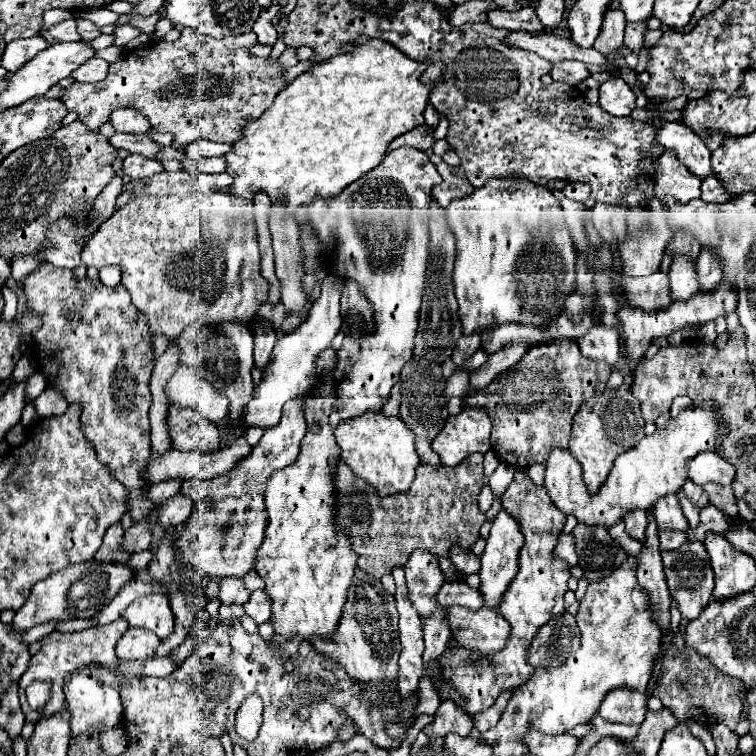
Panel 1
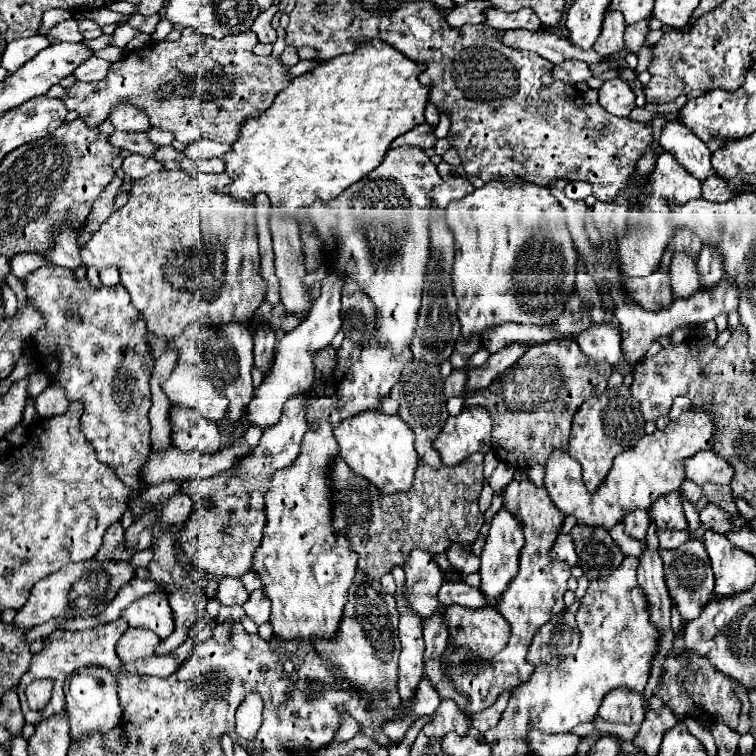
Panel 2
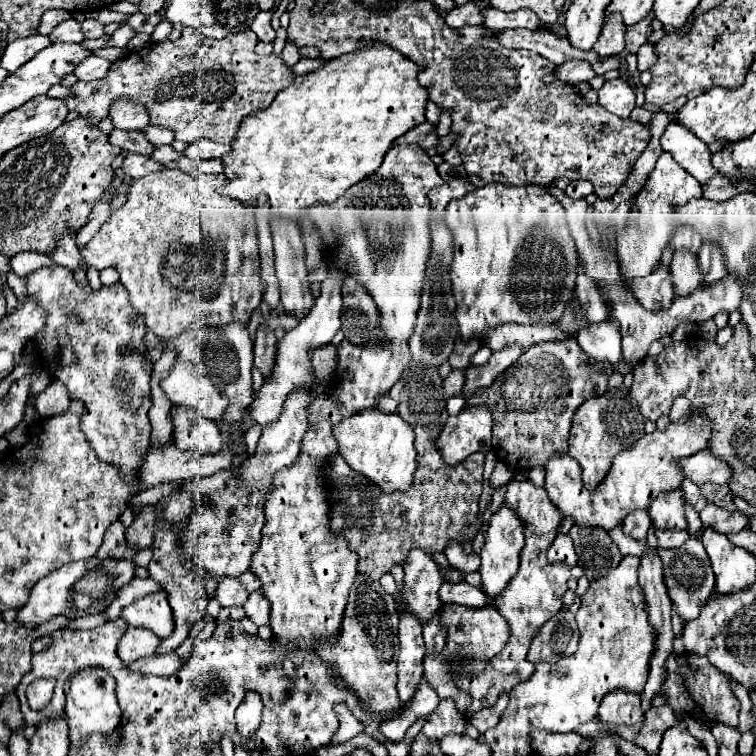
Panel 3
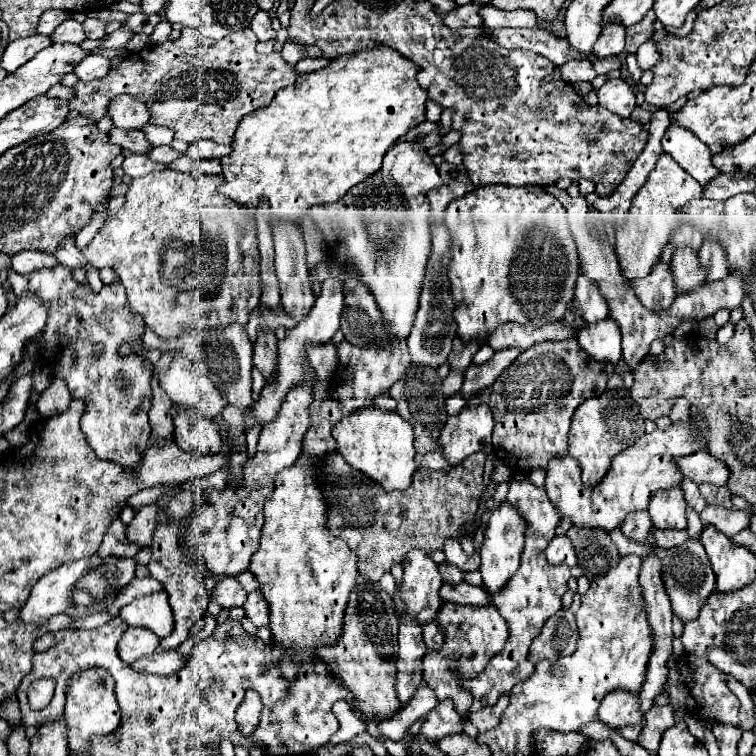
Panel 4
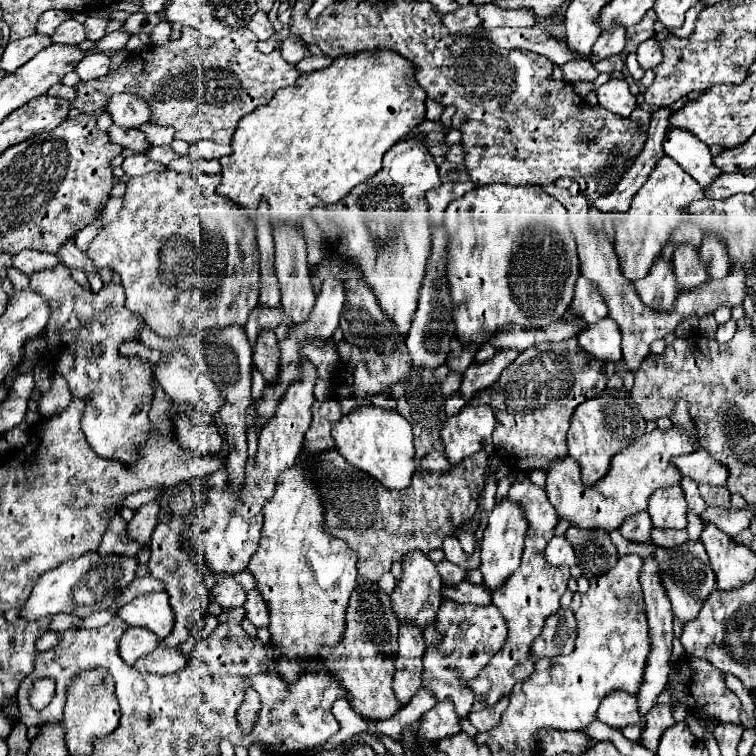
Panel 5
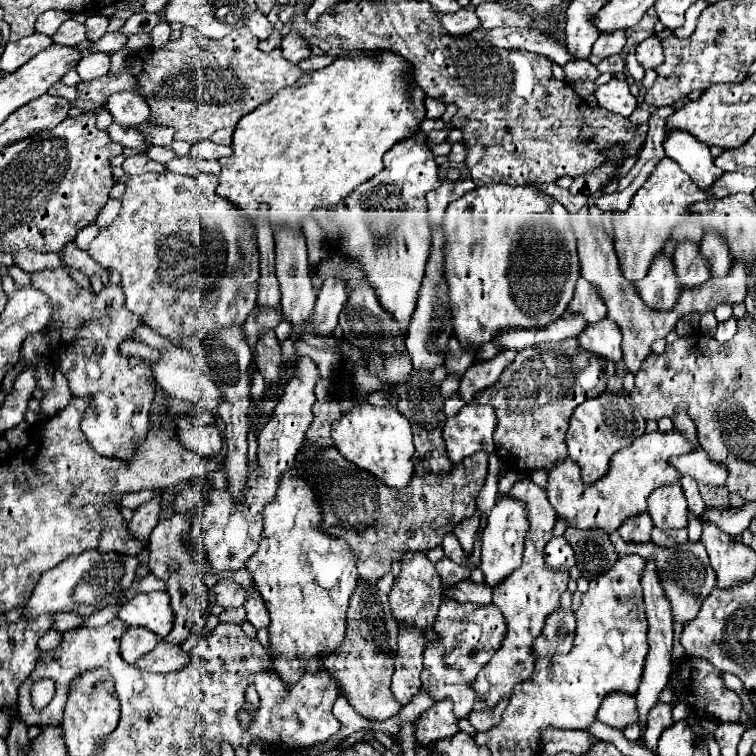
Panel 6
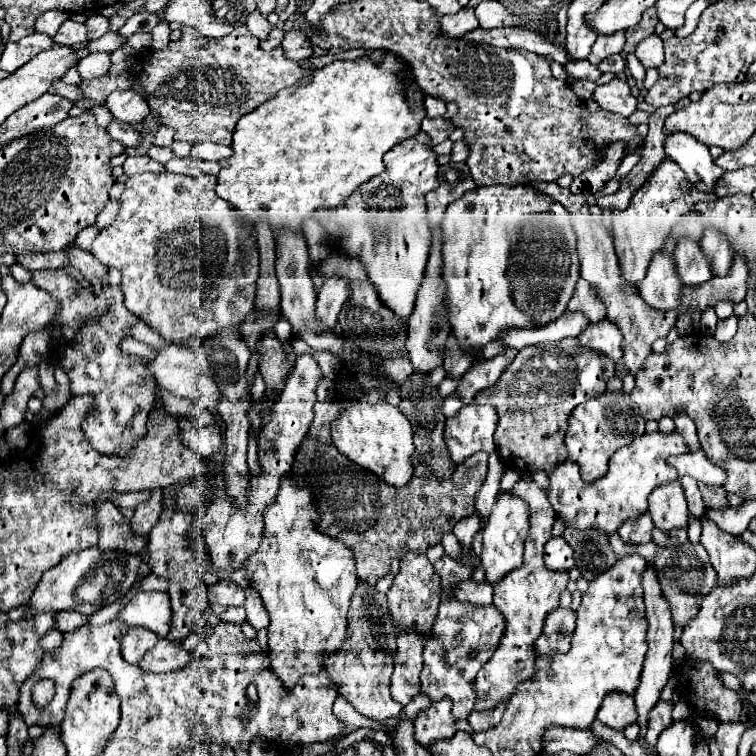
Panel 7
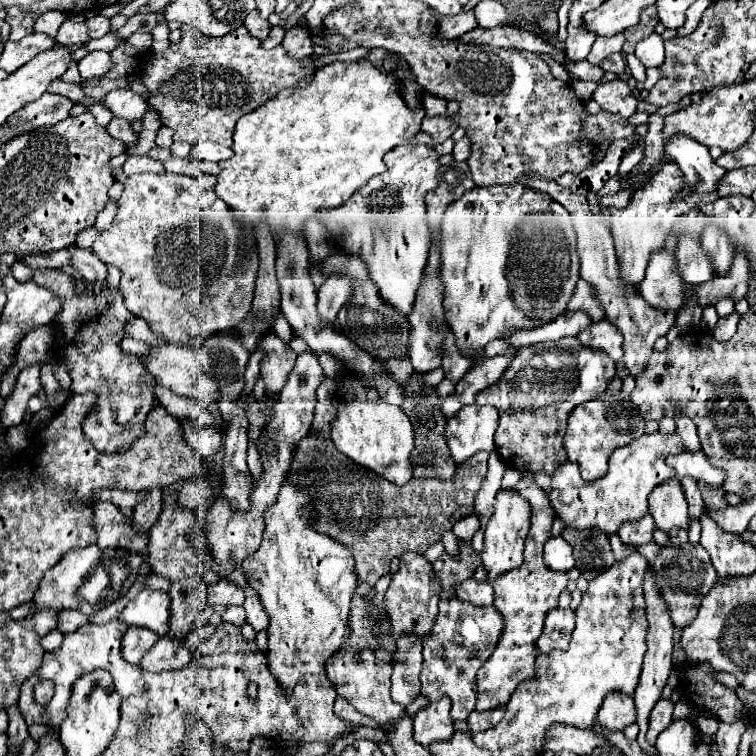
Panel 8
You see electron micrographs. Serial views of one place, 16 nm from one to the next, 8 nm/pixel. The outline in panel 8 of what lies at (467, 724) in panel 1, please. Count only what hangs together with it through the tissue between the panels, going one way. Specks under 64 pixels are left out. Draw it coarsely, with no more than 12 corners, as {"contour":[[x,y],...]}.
{"contour":[[444,696],[414,716],[422,746],[454,734],[452,702]]}

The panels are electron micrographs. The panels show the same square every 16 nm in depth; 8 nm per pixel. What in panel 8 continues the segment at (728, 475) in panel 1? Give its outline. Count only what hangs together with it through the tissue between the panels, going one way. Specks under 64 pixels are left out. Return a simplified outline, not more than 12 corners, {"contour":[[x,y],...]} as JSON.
{"contour":[[702,450],[668,456],[678,478],[692,476],[710,486],[724,484],[724,470]]}

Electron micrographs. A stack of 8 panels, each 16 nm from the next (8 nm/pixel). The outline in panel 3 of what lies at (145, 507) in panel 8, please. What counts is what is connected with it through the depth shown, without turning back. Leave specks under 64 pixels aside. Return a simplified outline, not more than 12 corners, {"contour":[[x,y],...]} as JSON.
{"contour":[[142,508],[126,528],[128,546],[150,548],[156,508]]}

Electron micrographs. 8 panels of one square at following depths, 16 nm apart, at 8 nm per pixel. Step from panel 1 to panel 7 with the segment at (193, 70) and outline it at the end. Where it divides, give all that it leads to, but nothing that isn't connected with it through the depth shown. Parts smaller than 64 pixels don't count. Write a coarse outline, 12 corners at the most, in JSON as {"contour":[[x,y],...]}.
{"contour":[[246,26],[182,38],[116,78],[90,112],[140,82],[174,140],[230,146],[236,122],[298,84],[300,62]]}

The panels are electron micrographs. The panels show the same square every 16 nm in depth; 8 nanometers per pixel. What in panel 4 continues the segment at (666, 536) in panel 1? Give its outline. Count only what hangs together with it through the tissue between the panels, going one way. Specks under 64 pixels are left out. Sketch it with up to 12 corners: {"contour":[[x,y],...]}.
{"contour":[[654,530],[658,546],[674,548],[688,540],[686,530]]}

